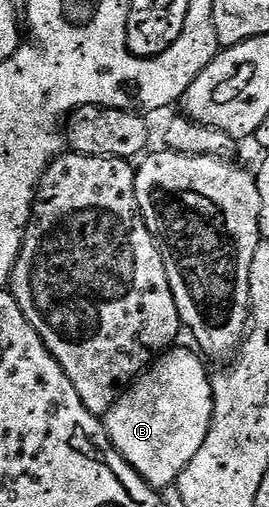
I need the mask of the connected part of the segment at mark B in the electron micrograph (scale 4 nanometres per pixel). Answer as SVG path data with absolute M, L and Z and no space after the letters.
M177 348L162 353L122 392L103 418L113 448L158 491L165 491L168 485L170 488L187 463L195 459L213 418L213 383L210 370L205 370L206 362L192 348Z

